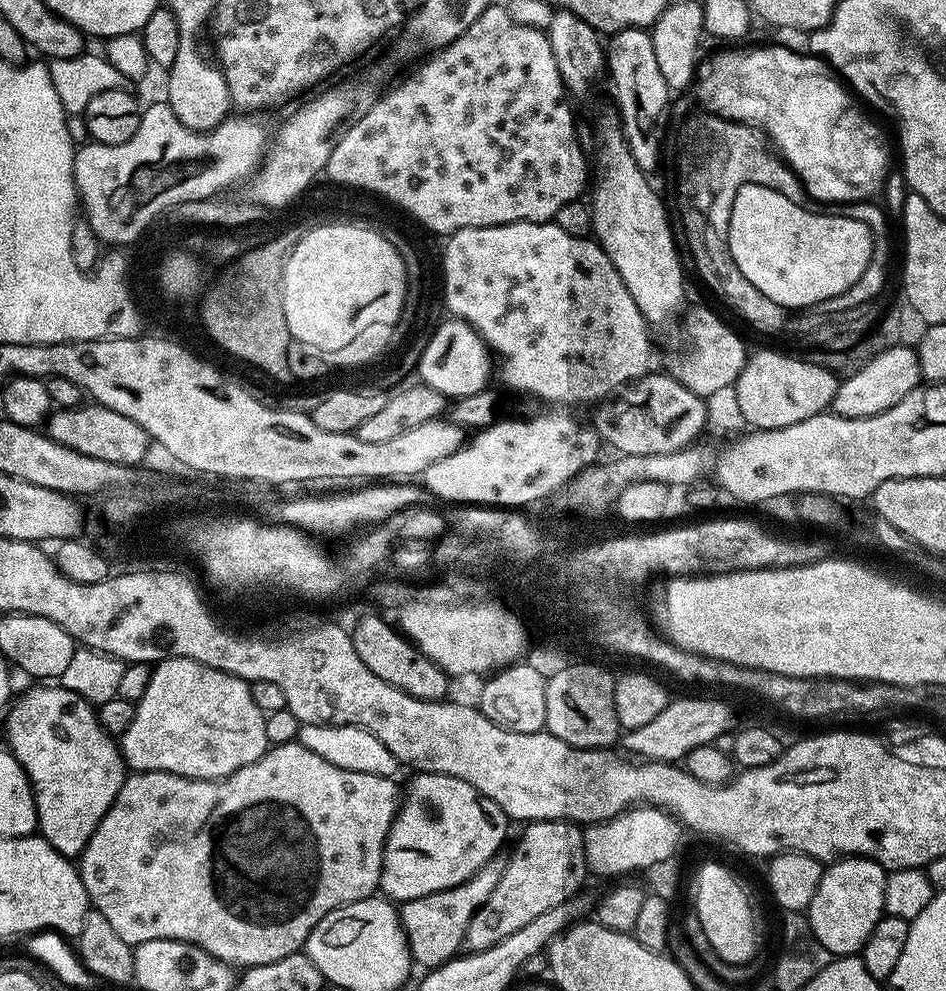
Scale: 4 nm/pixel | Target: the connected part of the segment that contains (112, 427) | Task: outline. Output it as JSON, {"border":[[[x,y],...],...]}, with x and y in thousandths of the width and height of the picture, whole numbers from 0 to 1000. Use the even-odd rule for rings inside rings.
{"border":[[[97,406],[94,412],[81,410],[56,415],[49,425],[49,439],[57,446],[89,458],[95,462],[106,462],[112,466],[148,470],[152,467],[159,441],[146,426],[133,422],[115,412]]]}

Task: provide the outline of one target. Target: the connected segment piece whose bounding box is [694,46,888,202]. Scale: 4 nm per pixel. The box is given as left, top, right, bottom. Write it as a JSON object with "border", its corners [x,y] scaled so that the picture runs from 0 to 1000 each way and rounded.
{"border":[[[782,46],[766,47],[770,48],[766,52],[757,52],[739,62],[734,89],[737,103],[744,108],[741,110],[791,127],[804,125],[812,132],[813,139],[826,149],[828,160],[845,178],[855,199],[900,204],[913,204],[925,199],[922,197],[930,186],[930,177],[939,170],[939,149],[934,146],[933,135],[913,118],[910,102],[889,84],[885,74],[868,58],[849,51],[778,47]]]}

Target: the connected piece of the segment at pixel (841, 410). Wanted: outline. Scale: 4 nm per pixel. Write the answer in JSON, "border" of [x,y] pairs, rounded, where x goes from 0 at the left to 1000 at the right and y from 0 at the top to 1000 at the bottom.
{"border":[[[952,345],[928,357],[920,365],[905,372],[895,381],[889,382],[884,388],[884,397],[877,409],[878,415],[885,420],[894,422],[915,422],[927,420],[939,412],[944,412],[958,398],[974,391],[973,360],[967,350],[959,351],[959,346]]]}

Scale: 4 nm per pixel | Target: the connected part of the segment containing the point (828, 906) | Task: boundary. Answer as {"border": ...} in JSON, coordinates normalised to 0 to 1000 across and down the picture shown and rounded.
{"border":[[[888,866],[872,875],[871,884],[865,890],[865,898],[854,911],[852,923],[854,933],[858,935],[865,951],[869,951],[869,955],[873,955],[873,959],[877,959],[881,966],[904,965],[912,958],[924,934],[928,934],[930,925],[936,923],[934,895],[938,889],[937,877],[925,868],[916,866]]]}

